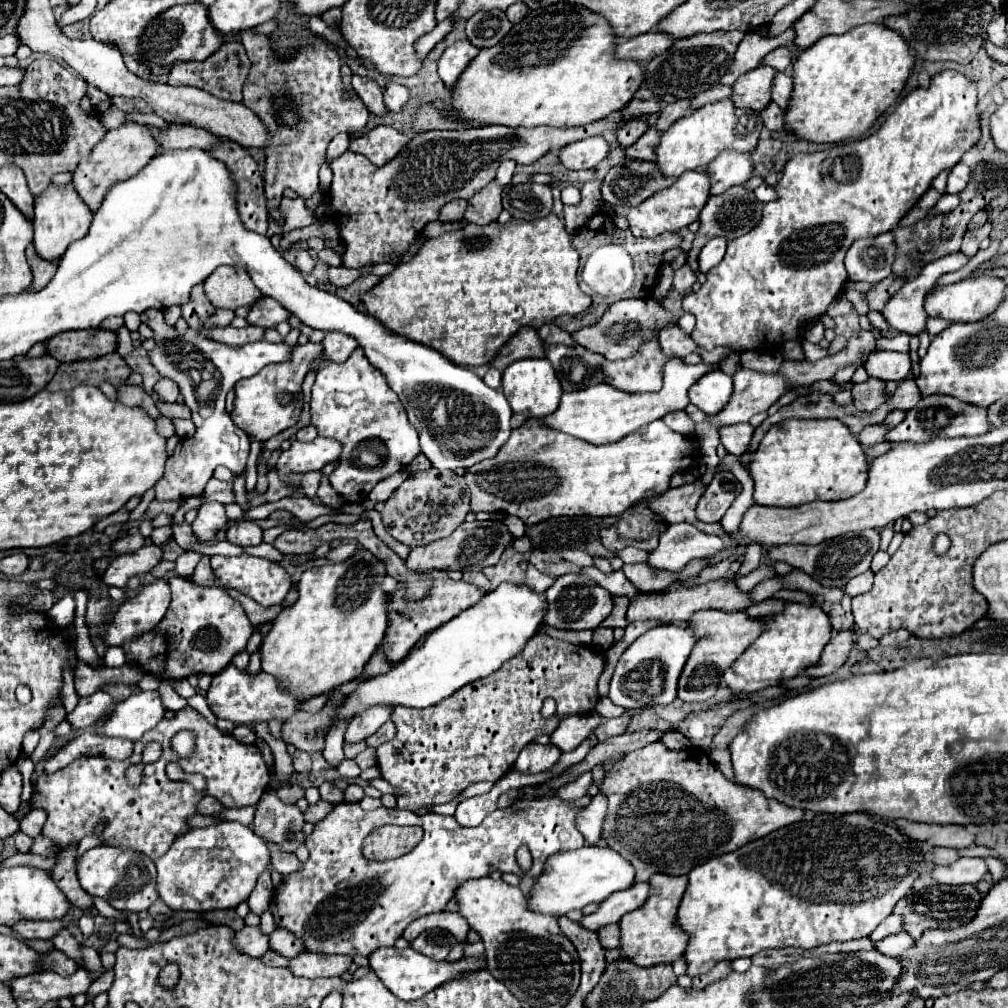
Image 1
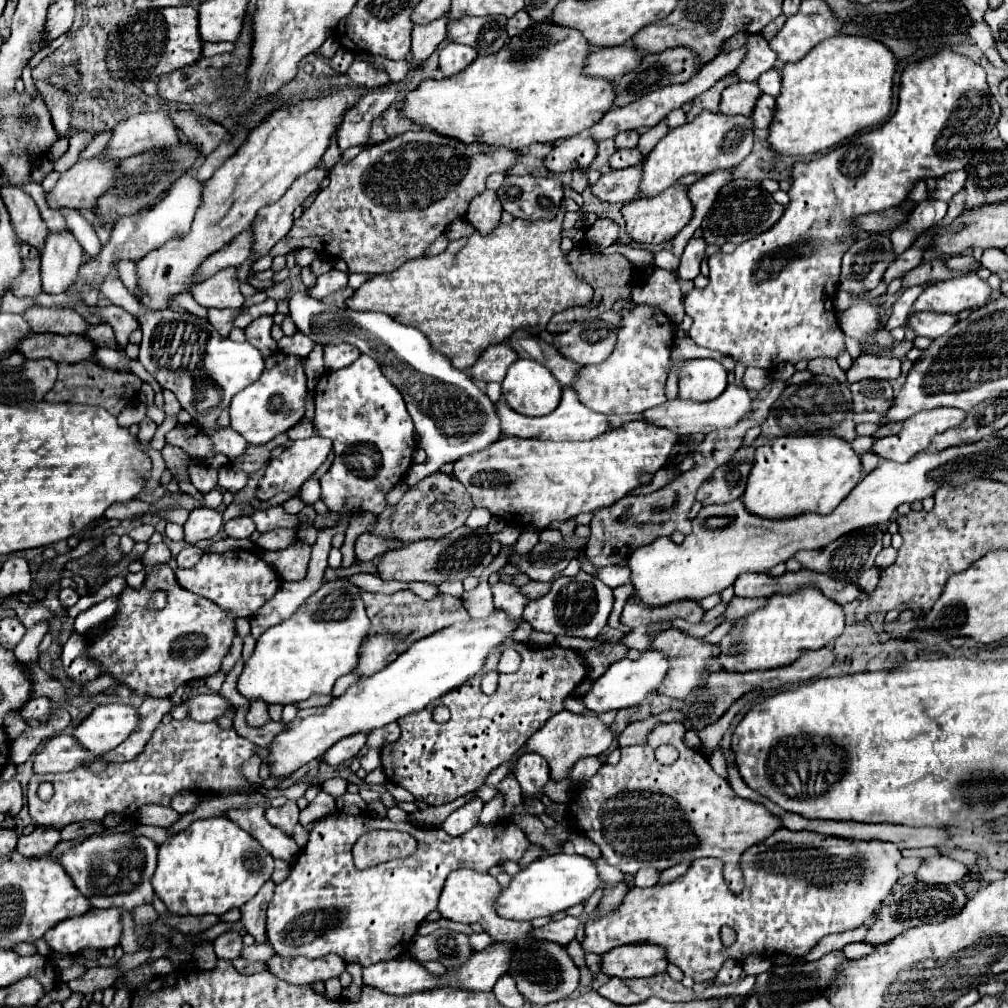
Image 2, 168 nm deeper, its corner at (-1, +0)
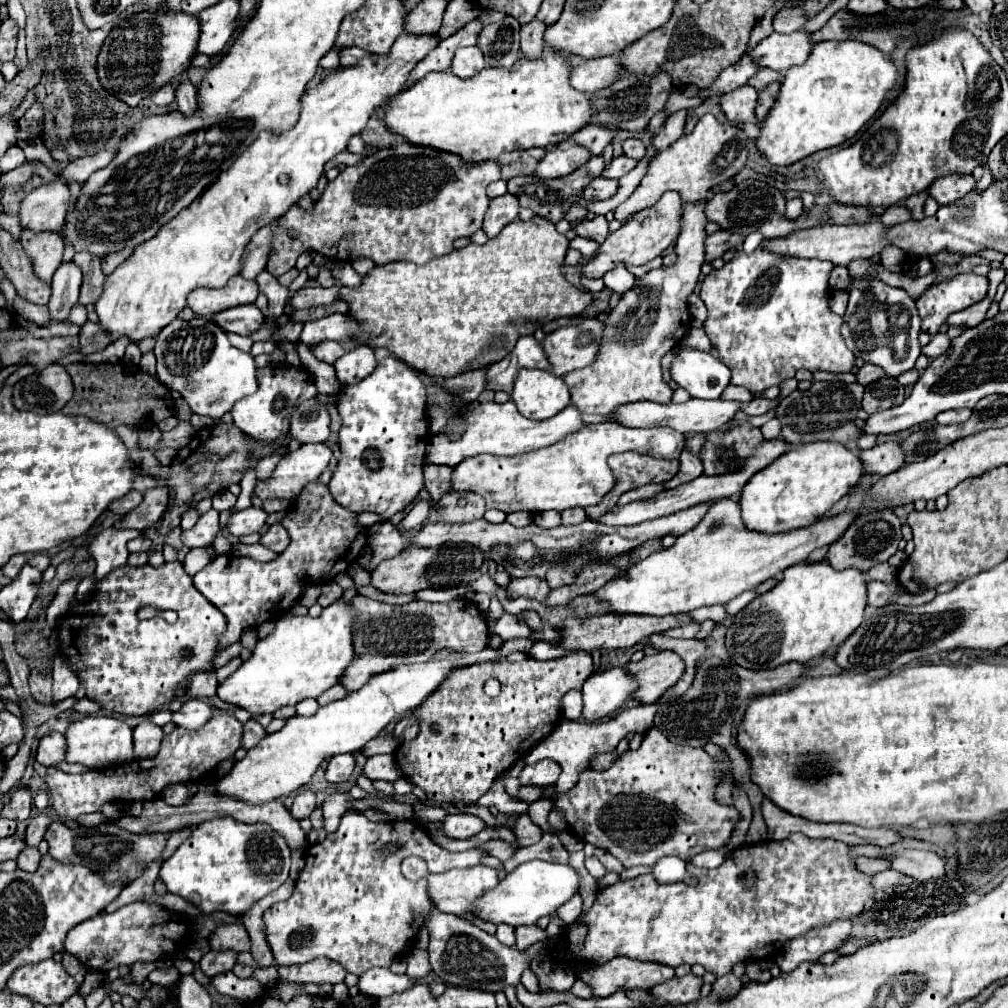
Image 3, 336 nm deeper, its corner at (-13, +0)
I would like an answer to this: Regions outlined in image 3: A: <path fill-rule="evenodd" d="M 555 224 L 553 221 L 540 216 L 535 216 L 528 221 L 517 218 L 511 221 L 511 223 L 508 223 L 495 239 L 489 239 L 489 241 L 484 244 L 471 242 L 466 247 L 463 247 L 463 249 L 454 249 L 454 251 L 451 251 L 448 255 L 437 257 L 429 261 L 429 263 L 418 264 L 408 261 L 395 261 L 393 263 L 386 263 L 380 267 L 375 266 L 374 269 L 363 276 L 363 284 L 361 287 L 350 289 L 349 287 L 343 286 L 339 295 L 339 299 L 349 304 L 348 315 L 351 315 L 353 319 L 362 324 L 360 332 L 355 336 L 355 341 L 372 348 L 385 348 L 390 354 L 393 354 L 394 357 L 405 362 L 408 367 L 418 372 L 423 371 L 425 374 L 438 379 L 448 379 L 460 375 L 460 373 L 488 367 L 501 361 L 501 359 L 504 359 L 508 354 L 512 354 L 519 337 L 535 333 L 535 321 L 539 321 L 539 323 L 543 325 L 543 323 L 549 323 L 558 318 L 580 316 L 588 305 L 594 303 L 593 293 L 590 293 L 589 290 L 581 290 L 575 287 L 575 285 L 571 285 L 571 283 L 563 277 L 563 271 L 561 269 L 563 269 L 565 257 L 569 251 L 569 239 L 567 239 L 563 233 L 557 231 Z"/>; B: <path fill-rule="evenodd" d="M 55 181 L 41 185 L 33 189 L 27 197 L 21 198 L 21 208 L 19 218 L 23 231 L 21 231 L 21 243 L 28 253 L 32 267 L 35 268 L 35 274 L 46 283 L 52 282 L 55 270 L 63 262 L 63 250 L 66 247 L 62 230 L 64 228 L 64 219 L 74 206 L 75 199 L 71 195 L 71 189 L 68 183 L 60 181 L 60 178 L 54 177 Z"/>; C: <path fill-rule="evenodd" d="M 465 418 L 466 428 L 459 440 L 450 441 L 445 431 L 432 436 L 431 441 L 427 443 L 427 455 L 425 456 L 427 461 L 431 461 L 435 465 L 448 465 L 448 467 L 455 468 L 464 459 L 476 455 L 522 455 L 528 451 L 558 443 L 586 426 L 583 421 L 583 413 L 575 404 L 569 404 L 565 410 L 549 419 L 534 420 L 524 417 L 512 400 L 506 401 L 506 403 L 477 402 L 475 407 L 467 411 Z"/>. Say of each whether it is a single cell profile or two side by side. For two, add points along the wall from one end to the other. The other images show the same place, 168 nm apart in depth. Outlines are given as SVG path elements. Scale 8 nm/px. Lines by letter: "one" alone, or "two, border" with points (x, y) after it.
A: one
B: two, border (23, 228), (26, 227), (33, 231), (54, 230), (61, 232)
C: one

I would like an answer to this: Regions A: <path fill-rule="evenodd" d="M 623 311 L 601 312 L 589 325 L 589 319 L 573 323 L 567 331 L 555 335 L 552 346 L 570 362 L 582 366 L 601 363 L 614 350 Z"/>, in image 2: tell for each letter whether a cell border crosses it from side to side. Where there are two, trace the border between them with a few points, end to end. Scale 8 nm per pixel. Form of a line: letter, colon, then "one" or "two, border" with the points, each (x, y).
A: one

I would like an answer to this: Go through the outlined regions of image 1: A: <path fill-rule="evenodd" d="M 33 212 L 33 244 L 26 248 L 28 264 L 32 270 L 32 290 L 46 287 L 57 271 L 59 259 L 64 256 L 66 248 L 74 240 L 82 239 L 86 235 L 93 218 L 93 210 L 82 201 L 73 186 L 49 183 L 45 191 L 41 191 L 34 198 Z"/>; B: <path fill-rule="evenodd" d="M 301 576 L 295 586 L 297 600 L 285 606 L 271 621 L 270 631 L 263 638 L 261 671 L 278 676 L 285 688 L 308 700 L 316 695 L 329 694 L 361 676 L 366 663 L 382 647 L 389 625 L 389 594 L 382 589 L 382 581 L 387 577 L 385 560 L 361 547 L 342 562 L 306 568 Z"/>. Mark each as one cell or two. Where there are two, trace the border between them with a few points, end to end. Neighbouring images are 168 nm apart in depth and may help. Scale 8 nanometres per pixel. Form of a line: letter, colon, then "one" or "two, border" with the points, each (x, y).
A: two, border (33, 244), (32, 246), (42, 257), (58, 260)
B: one

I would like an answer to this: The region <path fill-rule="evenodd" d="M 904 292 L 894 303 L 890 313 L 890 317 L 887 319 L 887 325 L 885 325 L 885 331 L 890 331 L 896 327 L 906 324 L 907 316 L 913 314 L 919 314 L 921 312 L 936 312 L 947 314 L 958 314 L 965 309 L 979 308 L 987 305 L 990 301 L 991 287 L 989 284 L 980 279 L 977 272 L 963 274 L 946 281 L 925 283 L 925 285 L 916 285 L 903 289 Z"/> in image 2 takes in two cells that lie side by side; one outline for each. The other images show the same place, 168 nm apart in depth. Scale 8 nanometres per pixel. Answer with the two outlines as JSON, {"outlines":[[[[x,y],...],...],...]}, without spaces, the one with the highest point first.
{"outlines":[[[[972,272],[968,275],[963,274],[960,277],[946,281],[933,282],[917,297],[917,300],[911,307],[911,311],[909,311],[909,316],[921,312],[958,314],[965,311],[965,309],[979,308],[987,305],[987,302],[990,301],[991,291],[989,284],[985,280],[980,279],[977,272]]],[[[933,282],[925,283],[925,285],[916,285],[903,289],[904,292],[894,303],[890,313],[890,317],[887,319],[887,325],[885,325],[885,331],[890,331],[896,327],[906,324],[907,316],[909,316],[909,311],[913,303],[917,300],[917,297],[922,291],[924,291],[929,285],[932,285]]]]}

